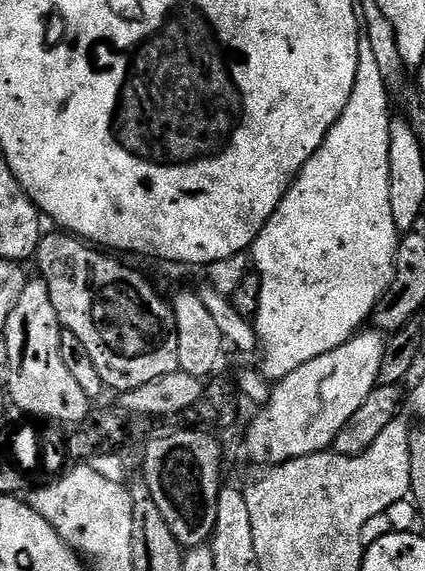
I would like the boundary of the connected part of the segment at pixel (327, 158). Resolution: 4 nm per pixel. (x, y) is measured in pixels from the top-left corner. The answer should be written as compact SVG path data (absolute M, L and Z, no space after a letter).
M360 35L359 57L357 58L357 78L353 82L353 94L349 94L349 102L345 102L345 110L337 118L337 122L329 130L325 142L305 162L305 166L299 172L299 177L294 184L281 198L277 210L269 218L269 222L259 231L254 244L251 245L250 255L255 255L254 271L259 277L259 309L255 315L253 325L258 336L258 343L261 345L261 352L267 355L267 361L261 365L261 371L268 378L282 378L295 368L300 368L305 362L313 362L313 358L321 358L329 350L341 347L352 336L356 335L364 327L363 324L372 319L373 313L379 299L385 295L391 280L395 277L395 252L399 248L401 234L393 222L393 210L389 207L389 142L391 141L391 100L387 97L389 85L381 76L380 67L377 66L376 56L369 46L369 38Z

